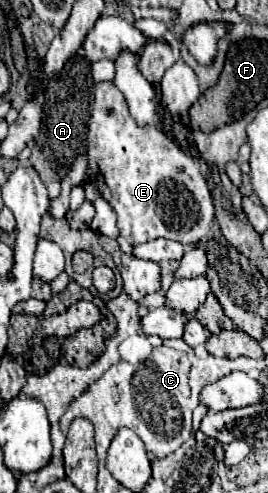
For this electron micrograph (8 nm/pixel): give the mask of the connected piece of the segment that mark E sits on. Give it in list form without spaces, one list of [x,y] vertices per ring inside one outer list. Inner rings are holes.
[[[100,82],[94,90],[88,126],[88,162],[90,180],[116,210],[118,230],[130,244],[154,238],[196,244],[208,234],[214,206],[198,160],[186,156],[156,126],[138,126],[130,116],[124,94],[114,82]]]

